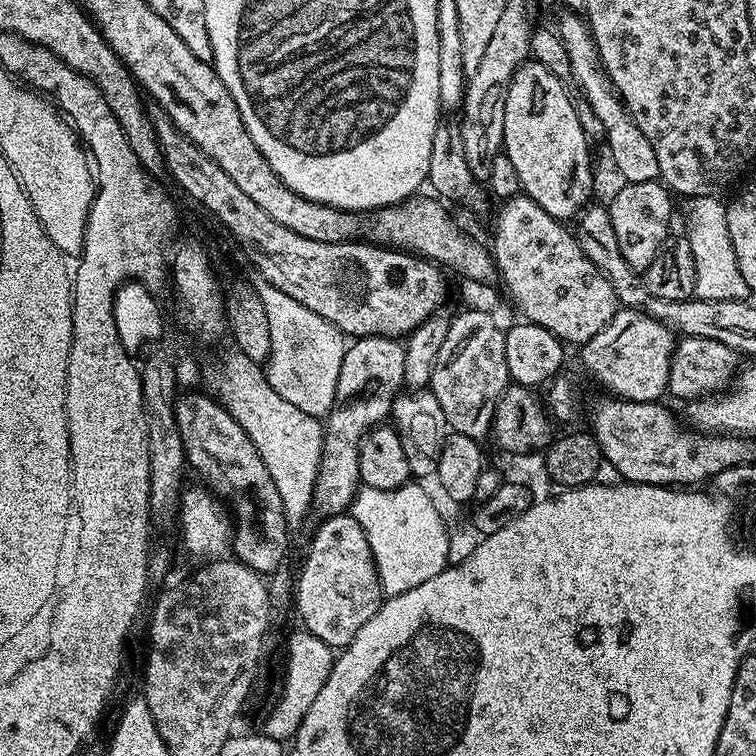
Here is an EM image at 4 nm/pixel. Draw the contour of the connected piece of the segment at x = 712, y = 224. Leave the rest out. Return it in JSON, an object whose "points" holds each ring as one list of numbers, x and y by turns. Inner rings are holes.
{"points":[[719,195,693,196,688,204,688,229,686,235,690,242,690,250,694,254,694,270,696,271,695,299,698,300,748,300,750,293,746,286,746,278,742,278,742,270,738,270,738,258,734,258,734,242,730,242,730,226,726,222,727,203]]}

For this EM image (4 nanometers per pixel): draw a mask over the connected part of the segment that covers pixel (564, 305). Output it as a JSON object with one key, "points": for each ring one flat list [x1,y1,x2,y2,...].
{"points":[[517,194,505,199,499,206,500,213,496,216,496,229,492,232,492,244,490,243,499,283,504,283,509,298,520,307,520,312,524,315,521,317,527,323,550,330,565,345,583,346,616,316,618,301,614,286,598,271,594,262,586,258,575,235,569,229,567,232,564,229,567,227,561,221,546,214,546,210,538,206,538,202,534,202,529,196]]}

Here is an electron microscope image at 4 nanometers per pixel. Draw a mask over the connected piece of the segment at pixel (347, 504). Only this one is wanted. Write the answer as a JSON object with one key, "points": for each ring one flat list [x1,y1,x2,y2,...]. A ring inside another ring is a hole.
{"points":[[362,336,347,345,338,375,337,393,334,394,332,412,326,417,324,424,322,458,312,495,312,508,320,511,321,517,338,516,351,509,352,501,355,500,357,491,361,487,360,471,358,470,360,441,370,429,383,425,389,419,392,403,395,402,402,390,405,370,406,350,404,344,395,337]]}

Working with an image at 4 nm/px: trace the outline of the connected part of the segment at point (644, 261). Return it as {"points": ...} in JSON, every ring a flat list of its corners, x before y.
{"points":[[651,180,620,186,612,204,607,205,610,222,614,222,614,235,618,238,618,250,622,250,622,258,626,258,630,267,637,270,648,268,665,240,669,239,672,199,673,193,660,180]]}

